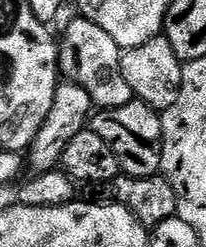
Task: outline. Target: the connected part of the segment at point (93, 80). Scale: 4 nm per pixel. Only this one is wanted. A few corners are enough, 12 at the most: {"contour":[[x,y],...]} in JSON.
{"contour":[[74,17],[60,39],[61,78],[98,111],[134,99],[110,38]]}

